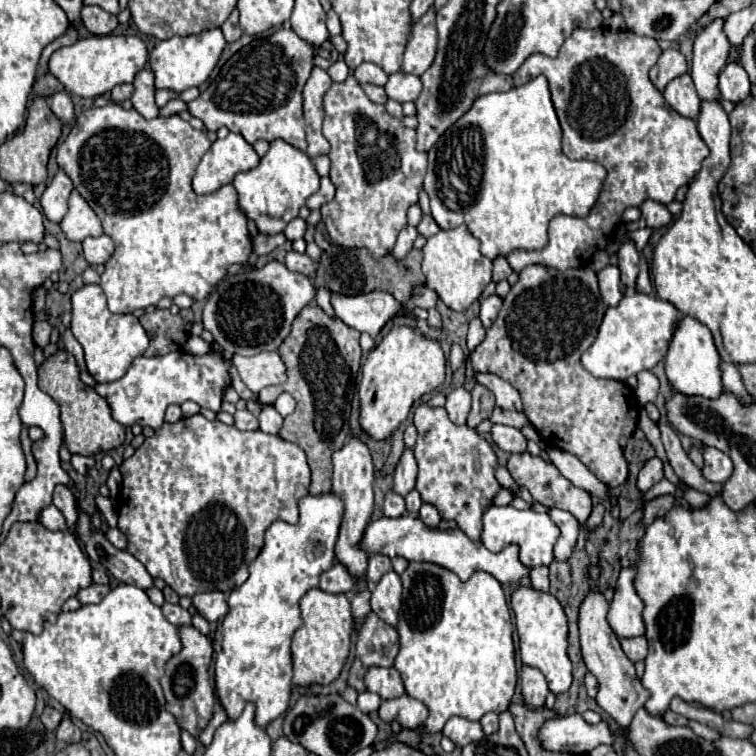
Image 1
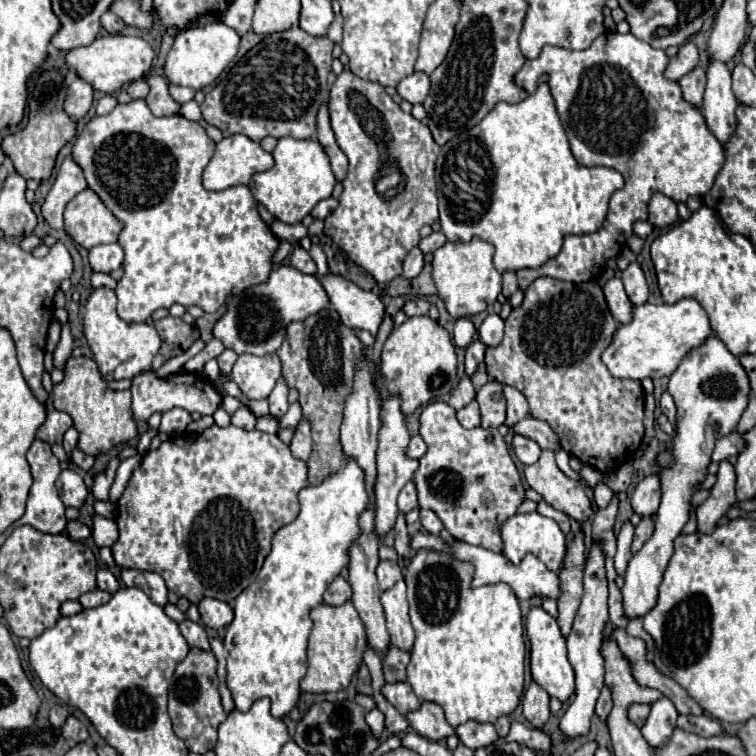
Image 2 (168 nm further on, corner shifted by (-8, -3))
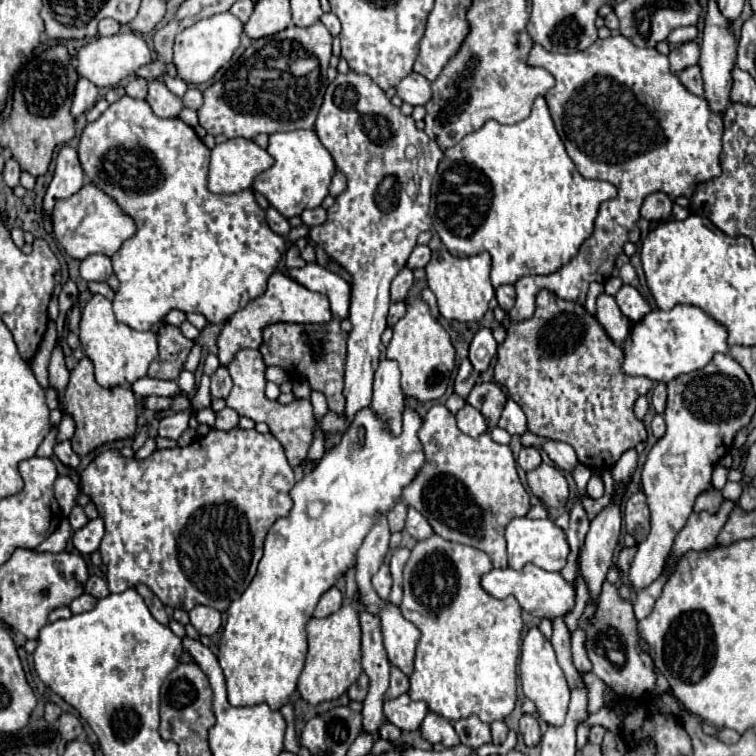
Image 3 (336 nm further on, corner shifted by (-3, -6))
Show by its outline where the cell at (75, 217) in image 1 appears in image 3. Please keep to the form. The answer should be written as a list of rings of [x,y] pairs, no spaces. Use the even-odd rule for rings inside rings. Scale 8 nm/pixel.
[[[87,183],[71,195],[69,199],[61,199],[55,205],[53,211],[53,235],[61,243],[61,247],[73,257],[73,259],[85,259],[93,253],[105,253],[113,255],[125,239],[129,239],[135,233],[135,223],[131,217],[123,215],[123,211],[117,207],[117,203],[103,195],[95,185]]]

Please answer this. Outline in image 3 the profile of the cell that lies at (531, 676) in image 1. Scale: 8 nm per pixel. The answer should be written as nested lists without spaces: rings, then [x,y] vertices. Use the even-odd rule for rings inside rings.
[[[523,713],[523,717],[521,717],[521,727],[519,727],[519,733],[523,735],[523,739],[525,739],[525,743],[527,745],[537,745],[539,741],[541,741],[541,731],[539,731],[539,721],[533,717],[533,715],[529,715],[529,713]]]

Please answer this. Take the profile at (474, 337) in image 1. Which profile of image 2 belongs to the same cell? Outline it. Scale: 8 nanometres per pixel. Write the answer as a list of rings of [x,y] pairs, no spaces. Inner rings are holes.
[[[474,340],[468,348],[466,348],[466,360],[464,360],[464,366],[466,366],[466,376],[472,376],[478,366],[484,362],[484,352],[486,352],[486,346],[480,342],[480,340]]]

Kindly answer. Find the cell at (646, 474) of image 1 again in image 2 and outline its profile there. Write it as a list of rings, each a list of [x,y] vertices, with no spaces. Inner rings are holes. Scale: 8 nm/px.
[[[656,474],[644,478],[636,486],[636,490],[630,498],[630,504],[638,516],[642,516],[642,518],[654,516],[658,510],[658,504],[660,504],[660,478]]]

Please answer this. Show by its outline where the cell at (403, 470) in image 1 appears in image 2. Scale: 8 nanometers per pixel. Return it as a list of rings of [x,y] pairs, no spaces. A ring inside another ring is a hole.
[[[408,482],[400,494],[398,494],[398,510],[408,514],[410,510],[418,508],[418,498],[416,498],[416,488],[414,488],[414,482]]]

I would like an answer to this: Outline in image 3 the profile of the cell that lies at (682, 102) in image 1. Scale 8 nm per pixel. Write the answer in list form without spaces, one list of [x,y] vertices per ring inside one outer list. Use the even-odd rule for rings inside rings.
[[[697,65],[683,69],[677,77],[679,77],[679,81],[683,83],[683,87],[685,87],[687,91],[691,91],[691,93],[697,95],[697,97],[703,95],[703,81],[701,81],[701,71],[699,71]]]

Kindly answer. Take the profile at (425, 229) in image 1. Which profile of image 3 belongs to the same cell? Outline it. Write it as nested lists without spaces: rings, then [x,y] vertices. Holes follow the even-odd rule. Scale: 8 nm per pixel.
[[[417,245],[417,247],[411,251],[409,259],[407,259],[407,267],[411,267],[411,269],[425,267],[425,265],[429,263],[429,259],[431,259],[431,249],[429,249],[427,245]]]

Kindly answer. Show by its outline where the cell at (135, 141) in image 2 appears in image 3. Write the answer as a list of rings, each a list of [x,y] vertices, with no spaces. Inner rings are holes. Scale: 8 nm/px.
[[[121,97],[117,103],[111,103],[107,107],[107,111],[93,123],[87,123],[87,127],[83,129],[81,133],[81,139],[79,139],[79,161],[81,161],[81,167],[85,171],[85,175],[89,177],[89,181],[101,189],[105,195],[109,195],[125,215],[129,215],[133,221],[135,221],[135,235],[129,237],[121,249],[111,255],[111,261],[113,261],[113,271],[117,275],[117,279],[121,281],[121,287],[117,289],[115,293],[115,299],[113,299],[113,311],[117,315],[117,319],[137,331],[149,331],[151,325],[155,325],[163,315],[167,315],[171,309],[179,309],[183,313],[189,313],[189,311],[195,311],[195,313],[201,313],[209,323],[225,323],[235,311],[243,309],[251,299],[259,297],[265,287],[267,287],[267,279],[269,275],[277,269],[283,253],[285,253],[285,239],[277,233],[271,231],[271,227],[267,225],[265,221],[265,211],[257,205],[255,201],[255,195],[251,189],[243,189],[239,193],[233,193],[233,195],[215,195],[207,189],[207,167],[209,167],[209,149],[203,145],[203,141],[197,137],[197,133],[185,125],[179,117],[173,117],[173,119],[161,119],[157,117],[149,103],[147,101],[141,101],[141,99],[133,99],[133,97]]]

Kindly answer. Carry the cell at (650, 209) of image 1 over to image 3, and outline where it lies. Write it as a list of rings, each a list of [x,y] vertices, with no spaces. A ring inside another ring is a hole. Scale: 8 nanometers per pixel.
[[[651,193],[641,207],[641,217],[647,221],[667,221],[671,219],[673,201],[665,193]]]

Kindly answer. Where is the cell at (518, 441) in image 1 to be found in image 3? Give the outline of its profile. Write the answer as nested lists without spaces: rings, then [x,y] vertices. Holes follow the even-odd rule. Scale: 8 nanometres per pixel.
[[[523,447],[523,449],[519,451],[517,463],[519,463],[519,467],[521,467],[523,471],[531,471],[531,469],[535,469],[535,467],[541,463],[541,455],[539,455],[539,451],[533,449],[533,447]]]

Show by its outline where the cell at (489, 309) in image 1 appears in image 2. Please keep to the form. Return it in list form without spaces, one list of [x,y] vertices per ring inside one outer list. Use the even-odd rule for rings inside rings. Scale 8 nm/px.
[[[490,314],[478,328],[478,336],[480,336],[480,342],[488,348],[500,344],[504,336],[504,320],[498,314]]]

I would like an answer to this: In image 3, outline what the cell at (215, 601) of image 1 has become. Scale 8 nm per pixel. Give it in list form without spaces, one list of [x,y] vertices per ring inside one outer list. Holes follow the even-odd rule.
[[[197,605],[189,611],[191,625],[199,631],[199,635],[213,635],[221,627],[221,613],[207,605]]]

